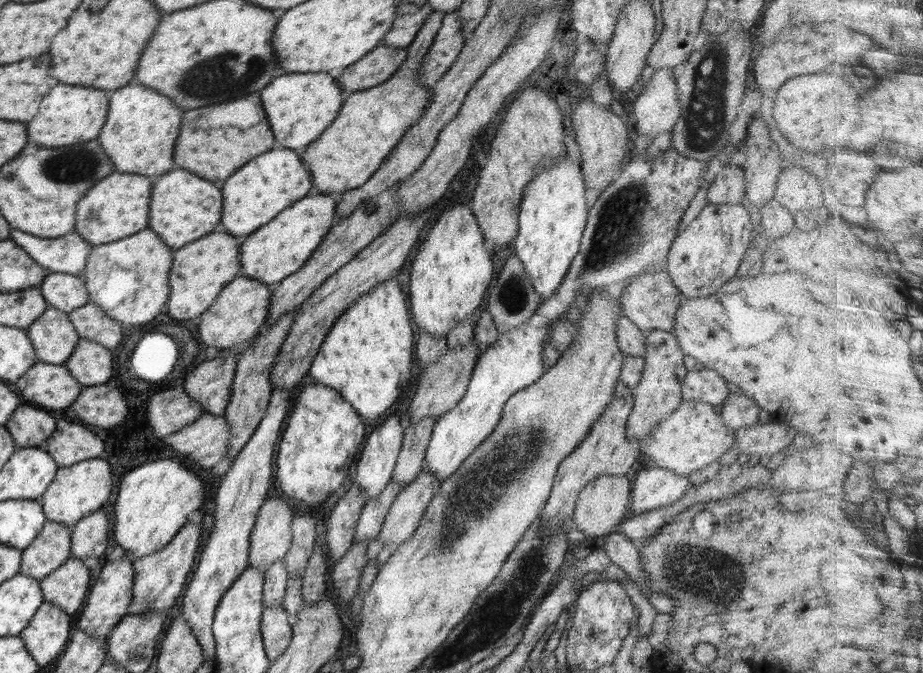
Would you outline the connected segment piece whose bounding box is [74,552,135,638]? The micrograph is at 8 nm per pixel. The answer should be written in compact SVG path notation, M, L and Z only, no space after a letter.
M124 552L124 556L113 562L102 562L100 574L96 582L89 588L86 600L82 608L75 616L74 628L78 627L88 636L107 636L110 630L119 624L120 619L126 615L127 606L130 604L131 586L134 580L134 569L132 555Z

